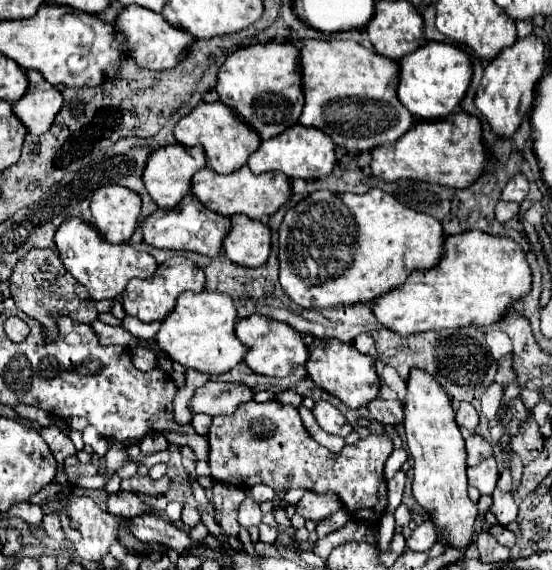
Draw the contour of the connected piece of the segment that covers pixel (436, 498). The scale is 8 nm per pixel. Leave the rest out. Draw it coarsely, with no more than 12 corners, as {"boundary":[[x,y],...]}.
{"boundary":[[412,370],[404,428],[412,494],[438,540],[466,550],[478,506],[444,390]]}

